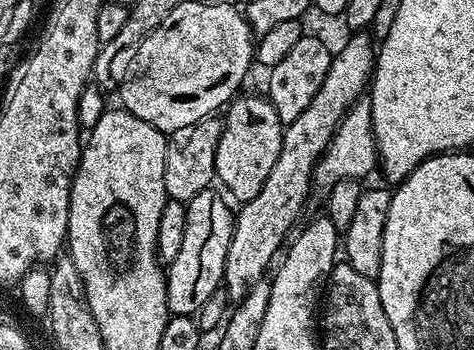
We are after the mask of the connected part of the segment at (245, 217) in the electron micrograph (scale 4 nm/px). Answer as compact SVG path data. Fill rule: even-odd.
M355 32L348 39L344 51L331 56L328 75L324 75L324 83L320 83L316 99L312 99L312 103L304 107L304 115L300 115L300 119L289 122L283 128L280 159L276 159L268 179L264 179L260 195L245 202L237 210L234 218L232 243L228 243L228 259L224 263L222 276L226 296L231 302L242 301L252 290L252 285L267 276L280 250L287 244L291 236L290 228L293 227L294 220L301 215L302 208L306 205L306 196L311 196L314 169L329 147L330 140L334 138L334 132L337 131L338 124L344 119L346 112L358 101L363 100L374 75L375 60L375 42L365 32Z

